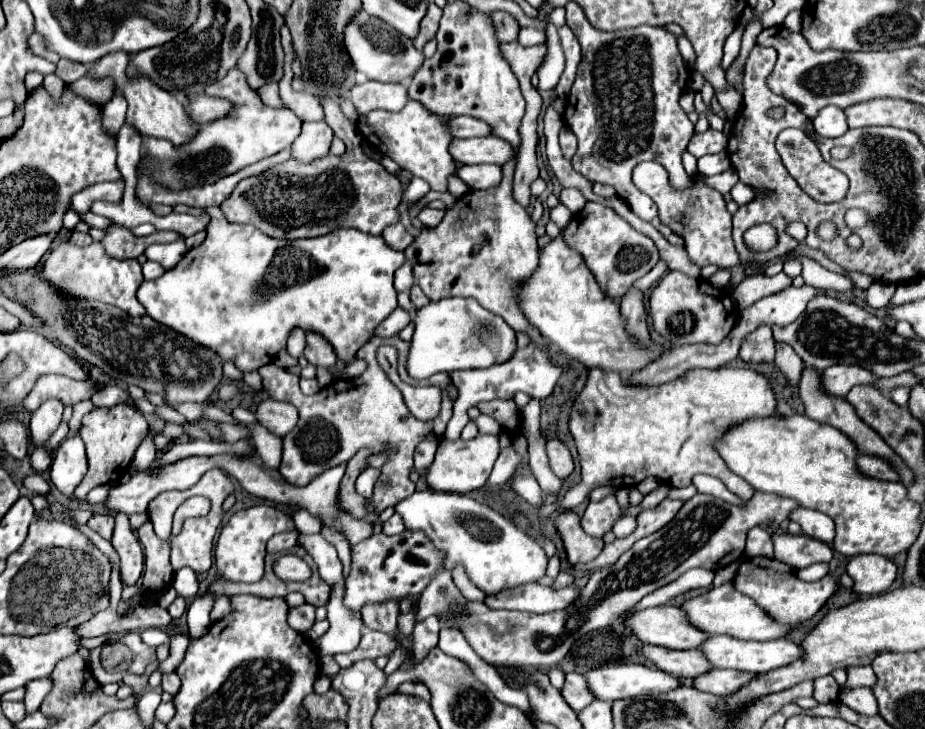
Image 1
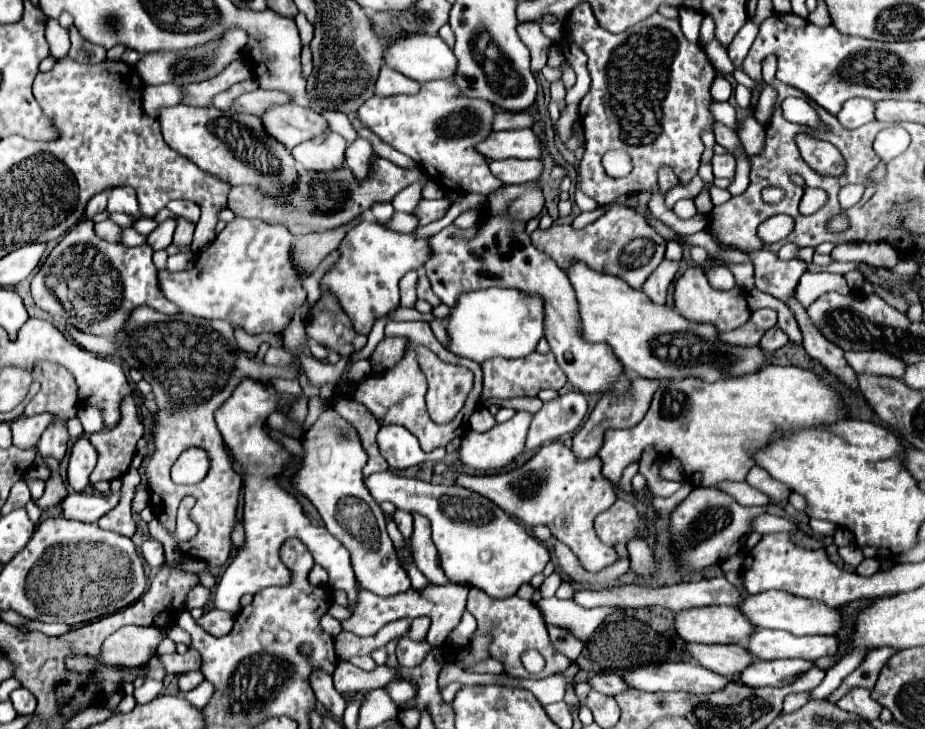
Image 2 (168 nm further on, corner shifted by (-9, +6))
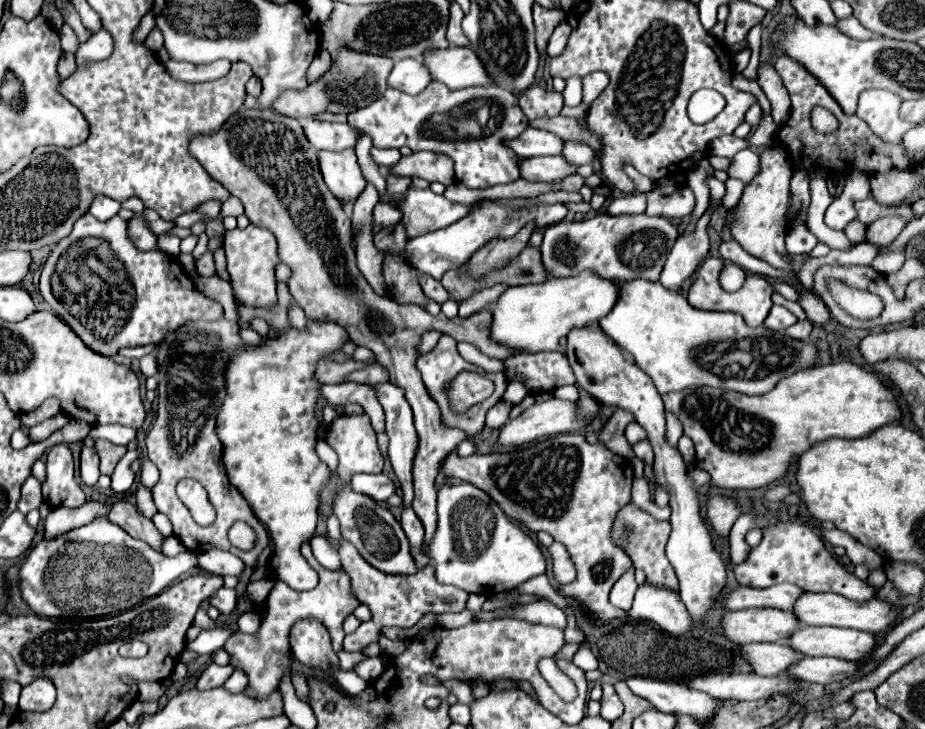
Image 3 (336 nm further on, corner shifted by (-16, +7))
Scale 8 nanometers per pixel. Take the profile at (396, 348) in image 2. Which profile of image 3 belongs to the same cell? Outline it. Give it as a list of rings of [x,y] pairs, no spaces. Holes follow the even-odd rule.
[[[438,331],[422,333],[422,335],[420,335],[420,341],[418,341],[418,345],[416,345],[418,353],[428,353],[428,351],[436,345],[436,341],[440,339],[440,335],[442,335],[442,333],[438,333]]]

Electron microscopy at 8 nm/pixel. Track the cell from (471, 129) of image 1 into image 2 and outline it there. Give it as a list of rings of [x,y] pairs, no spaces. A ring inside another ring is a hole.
[[[499,110],[493,122],[493,130],[517,130],[517,128],[531,128],[535,118],[529,112],[507,112]]]

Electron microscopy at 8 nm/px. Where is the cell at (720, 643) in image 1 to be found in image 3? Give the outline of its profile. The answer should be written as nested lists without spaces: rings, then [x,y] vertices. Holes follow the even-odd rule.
[[[799,621],[799,628],[788,639],[788,645],[806,657],[836,657],[854,661],[872,653],[874,635],[830,625],[804,625]]]

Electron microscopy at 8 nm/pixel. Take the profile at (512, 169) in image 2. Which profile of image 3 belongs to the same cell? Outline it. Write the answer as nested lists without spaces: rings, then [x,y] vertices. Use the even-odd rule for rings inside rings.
[[[562,155],[556,157],[530,157],[520,161],[520,177],[526,181],[556,181],[560,177],[572,175],[576,167],[568,165]]]

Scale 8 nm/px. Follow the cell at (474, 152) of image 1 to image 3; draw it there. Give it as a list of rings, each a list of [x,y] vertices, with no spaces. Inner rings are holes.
[[[528,127],[520,137],[506,141],[506,145],[518,153],[520,159],[528,157],[538,157],[538,155],[560,155],[562,153],[562,139],[556,137],[550,131],[542,129],[532,129]]]

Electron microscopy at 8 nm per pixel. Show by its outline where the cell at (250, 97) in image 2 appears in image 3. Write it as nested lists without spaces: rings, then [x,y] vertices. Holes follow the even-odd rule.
[[[342,45],[338,49],[336,59],[332,61],[330,69],[310,83],[302,91],[284,91],[274,103],[272,111],[282,113],[286,117],[306,117],[306,115],[318,115],[318,113],[352,113],[356,109],[362,109],[364,105],[370,105],[376,101],[376,97],[382,97],[382,93],[388,89],[388,73],[392,71],[392,59],[370,55],[370,53],[356,53],[354,49],[348,49]]]

